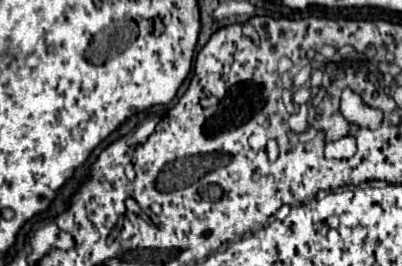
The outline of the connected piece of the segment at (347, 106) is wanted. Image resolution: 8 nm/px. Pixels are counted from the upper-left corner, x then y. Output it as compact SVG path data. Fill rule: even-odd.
M345 88L341 94L341 114L347 118L349 123L369 126L369 128L377 128L383 118L381 110L365 106L363 100L355 92L351 92L349 88Z

